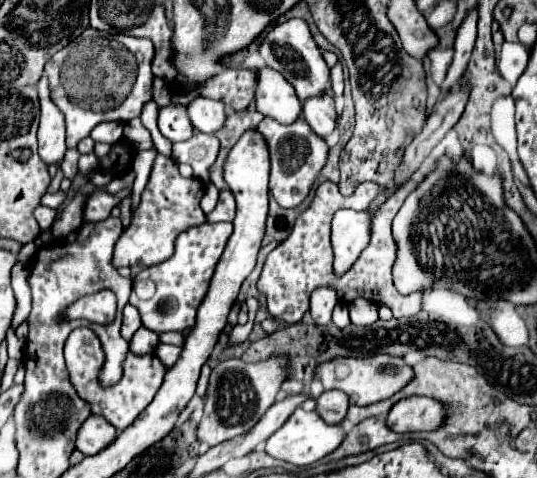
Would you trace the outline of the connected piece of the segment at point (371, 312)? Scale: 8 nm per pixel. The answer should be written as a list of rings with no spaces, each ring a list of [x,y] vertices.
[[[355,299],[353,303],[349,303],[349,315],[353,325],[373,325],[375,321],[379,321],[377,305],[367,299]]]

